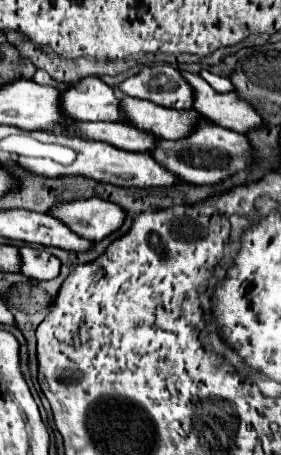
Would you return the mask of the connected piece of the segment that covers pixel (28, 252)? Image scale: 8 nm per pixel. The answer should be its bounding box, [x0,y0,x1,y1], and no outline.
[21,246,61,280]

